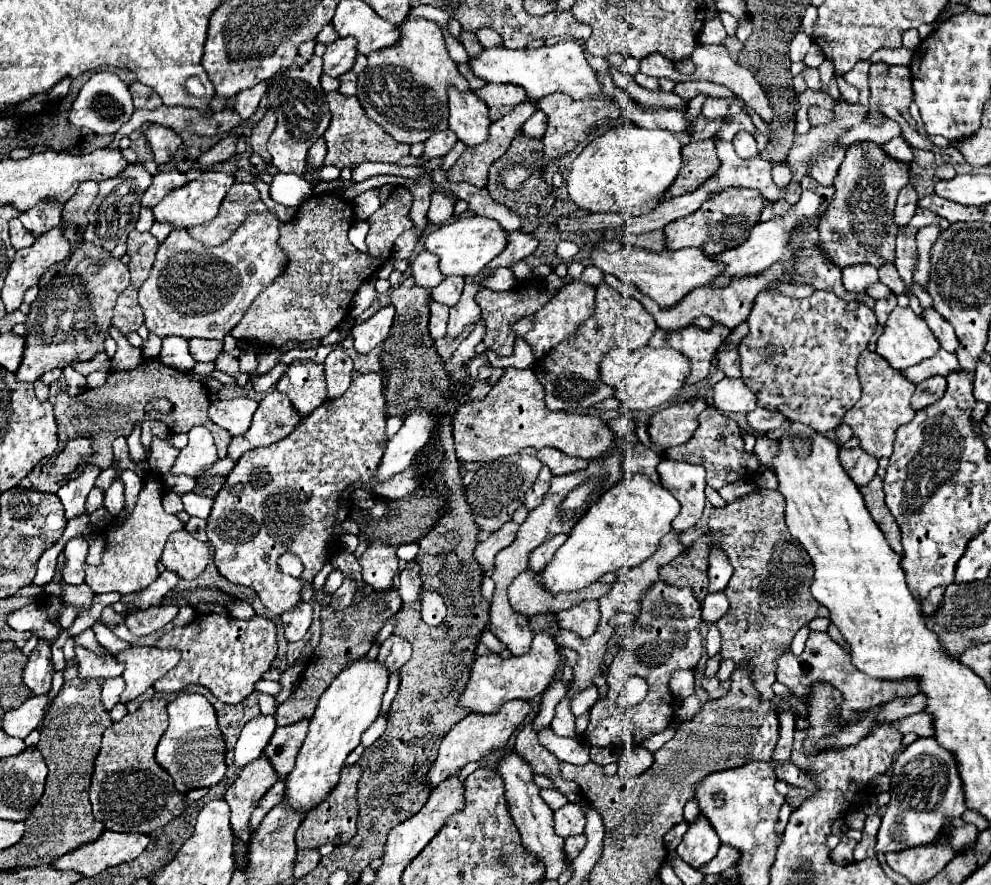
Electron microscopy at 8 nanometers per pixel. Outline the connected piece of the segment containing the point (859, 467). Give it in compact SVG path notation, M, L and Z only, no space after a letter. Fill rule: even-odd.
M860 447L840 449L840 463L856 485L868 485L878 469L878 461L864 453Z

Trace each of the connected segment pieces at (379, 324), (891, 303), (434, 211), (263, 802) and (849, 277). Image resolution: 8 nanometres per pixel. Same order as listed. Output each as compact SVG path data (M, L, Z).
M386 305L378 313L374 313L370 319L366 319L364 323L354 325L350 331L352 331L352 337L354 337L356 351L368 353L376 345L380 345L388 337L392 319L394 319L394 307Z
M892 295L890 299L878 299L876 305L874 305L874 313L878 317L880 323L886 323L888 321L888 315L892 313L892 309L896 307L896 295Z
M434 191L430 197L432 197L432 205L428 211L428 221L434 225L446 223L454 215L454 199L442 191Z
M280 779L280 781L260 799L260 803L258 803L258 807L254 809L252 819L250 819L250 829L252 829L254 833L256 833L256 827L260 827L260 819L264 819L264 815L268 815L268 811L270 811L276 803L282 801L284 789L286 789L286 785L284 785L284 781Z
M856 265L842 269L842 283L850 293L866 295L866 289L878 283L878 269L868 265Z

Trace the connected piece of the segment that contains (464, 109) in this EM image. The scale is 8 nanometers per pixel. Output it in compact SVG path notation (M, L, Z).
M456 87L448 89L448 103L450 103L450 117L448 127L458 135L458 139L474 147L488 137L490 117L488 107L474 91L456 91Z

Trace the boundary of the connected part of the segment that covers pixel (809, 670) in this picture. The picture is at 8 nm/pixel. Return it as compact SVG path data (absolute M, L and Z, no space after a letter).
M810 631L808 641L806 641L806 649L802 655L794 655L790 649L780 651L780 655L776 657L776 679L780 683L784 683L790 691L794 691L798 697L808 693L808 687L812 683L830 683L836 689L840 689L844 693L844 703L840 705L840 713L838 713L838 721L850 721L856 713L872 709L872 707L880 707L896 697L910 697L920 693L920 681L918 679L872 679L870 675L864 675L862 671L856 671L856 667L852 667L852 659L850 659L850 651L842 649L838 643L834 643L830 639L830 635L826 631Z

